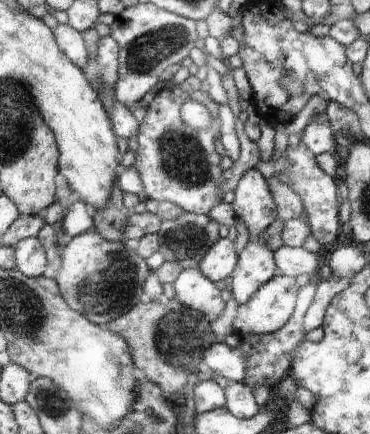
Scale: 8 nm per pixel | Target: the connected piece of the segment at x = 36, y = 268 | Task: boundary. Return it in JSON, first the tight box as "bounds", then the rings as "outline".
{"bounds":[16,237,47,278],"outline":[[[38,237],[23,240],[16,248],[18,270],[32,278],[43,277],[47,272],[47,248]]]}

